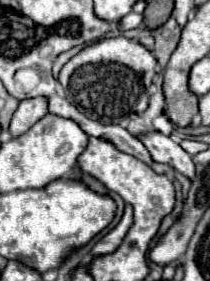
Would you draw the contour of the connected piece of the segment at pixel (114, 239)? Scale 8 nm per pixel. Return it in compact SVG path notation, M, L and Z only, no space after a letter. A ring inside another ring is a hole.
M126 206L120 222L112 230L108 230L104 236L100 236L100 240L92 246L90 254L92 256L94 254L110 254L110 250L116 250L122 244L126 230L130 230L130 218L132 218L132 206Z

